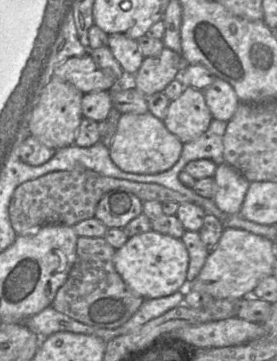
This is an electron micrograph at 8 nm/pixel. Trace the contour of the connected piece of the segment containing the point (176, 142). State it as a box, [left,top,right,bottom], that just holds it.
[109,112,183,174]

